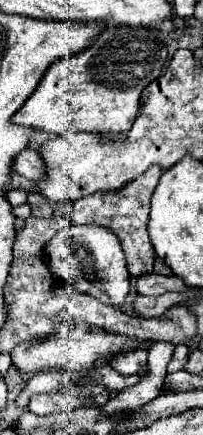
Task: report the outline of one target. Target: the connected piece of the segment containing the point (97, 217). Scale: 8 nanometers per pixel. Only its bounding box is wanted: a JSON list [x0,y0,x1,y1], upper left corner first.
[69,167,161,275]

